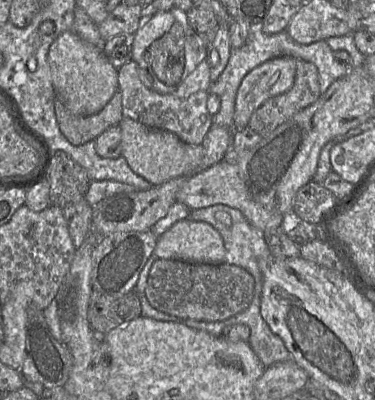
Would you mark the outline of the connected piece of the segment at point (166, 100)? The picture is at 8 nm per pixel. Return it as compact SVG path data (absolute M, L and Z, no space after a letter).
M132 59L118 69L118 89L122 95L123 117L169 131L185 143L200 145L212 125L212 115L207 109L209 90L198 91L187 98L179 98L173 93L159 94L142 83L138 65Z

